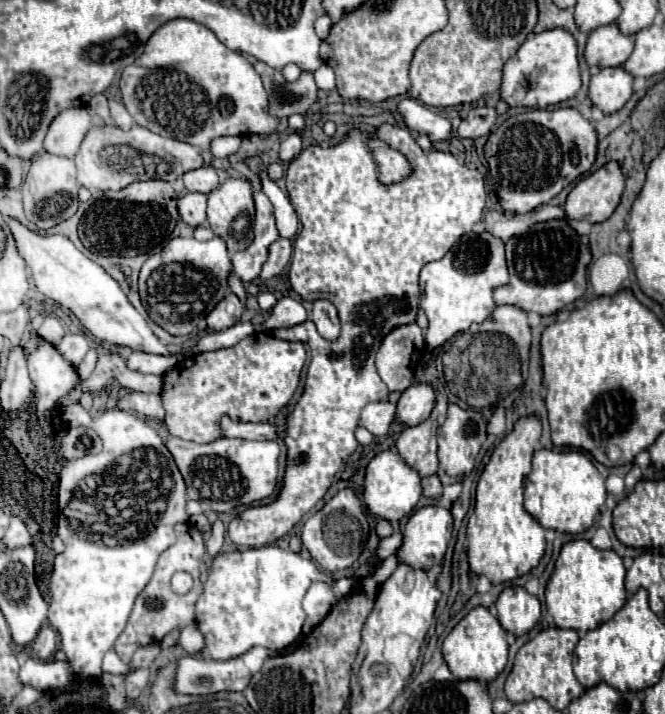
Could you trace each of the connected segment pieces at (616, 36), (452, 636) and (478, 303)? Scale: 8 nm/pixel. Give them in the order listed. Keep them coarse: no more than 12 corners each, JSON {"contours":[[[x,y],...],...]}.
{"contours":[[[617,25],[589,33],[589,67],[621,67],[633,39]],[[483,605],[445,637],[457,679],[493,681],[507,663],[507,637]],[[463,235],[419,275],[427,351],[495,309],[503,241]]]}

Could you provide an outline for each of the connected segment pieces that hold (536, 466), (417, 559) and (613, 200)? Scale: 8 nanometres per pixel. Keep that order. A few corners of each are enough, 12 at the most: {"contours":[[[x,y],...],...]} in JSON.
{"contours":[[[539,449],[525,509],[561,533],[587,531],[605,477],[577,449]],[[415,511],[403,527],[397,561],[413,569],[439,565],[451,511]],[[609,161],[581,179],[563,205],[567,219],[603,223],[625,189]]]}

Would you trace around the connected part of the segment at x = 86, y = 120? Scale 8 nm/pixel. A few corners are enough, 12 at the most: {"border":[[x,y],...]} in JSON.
{"border":[[85,107],[59,113],[45,151],[73,157],[93,117]]}

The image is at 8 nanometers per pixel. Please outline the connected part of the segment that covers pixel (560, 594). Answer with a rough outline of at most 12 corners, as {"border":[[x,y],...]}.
{"border":[[561,547],[545,587],[557,627],[585,633],[627,599],[613,549]]}

